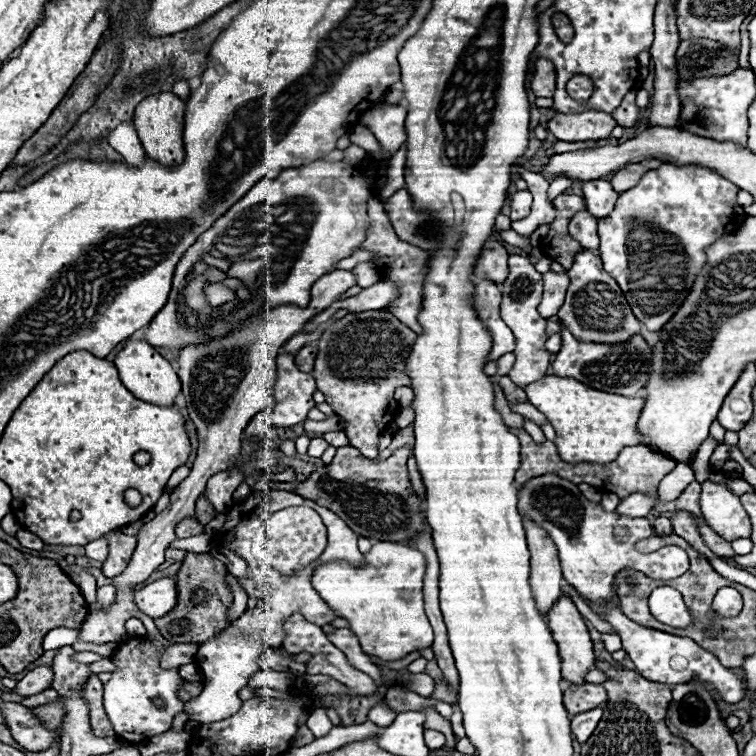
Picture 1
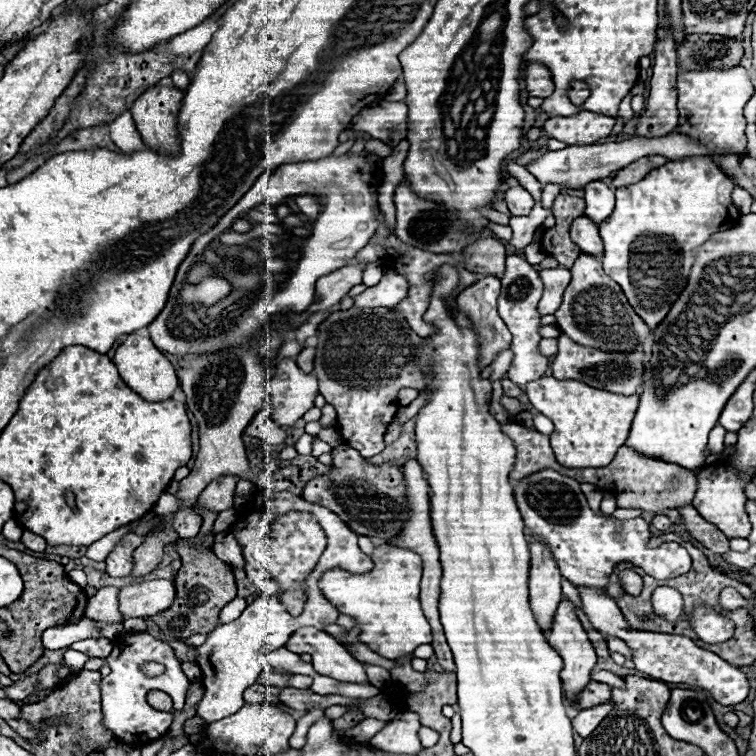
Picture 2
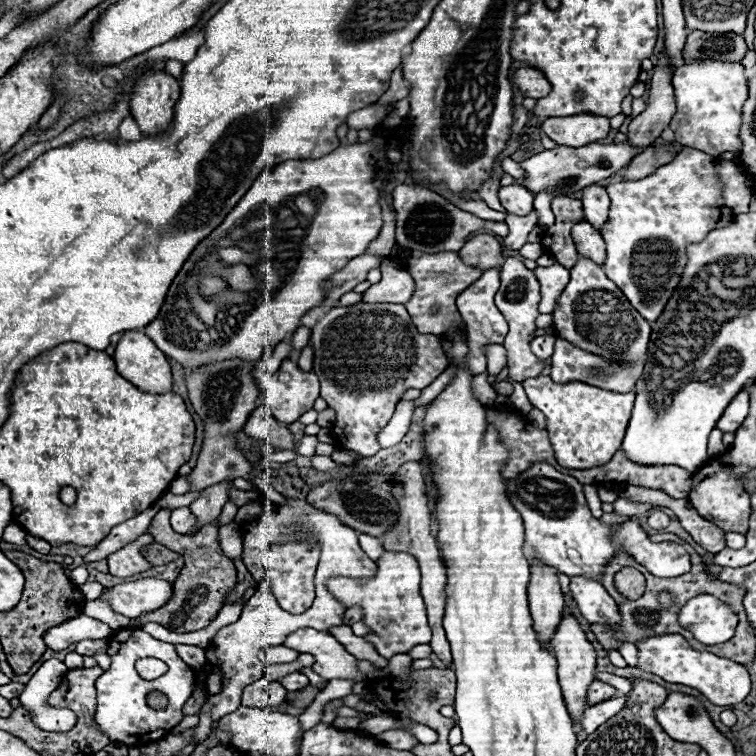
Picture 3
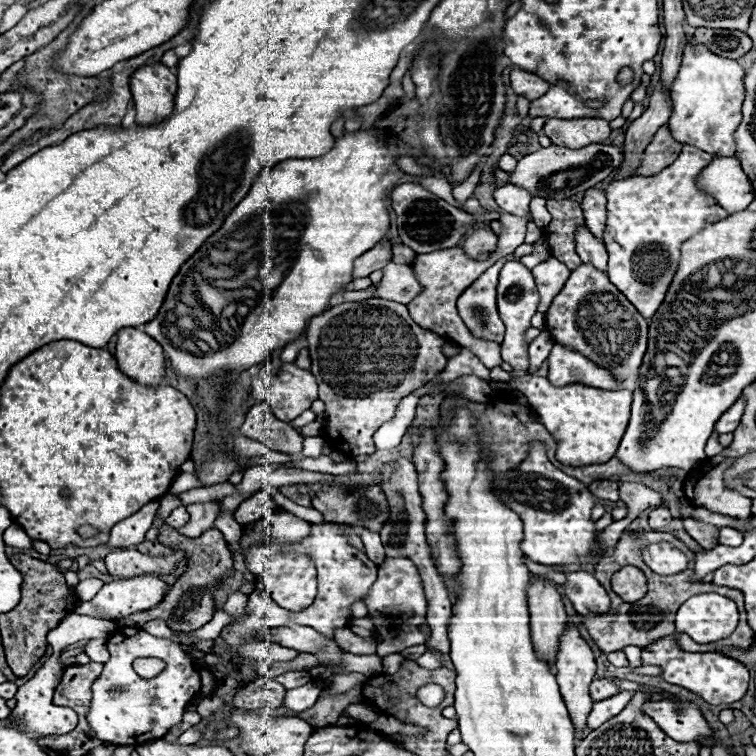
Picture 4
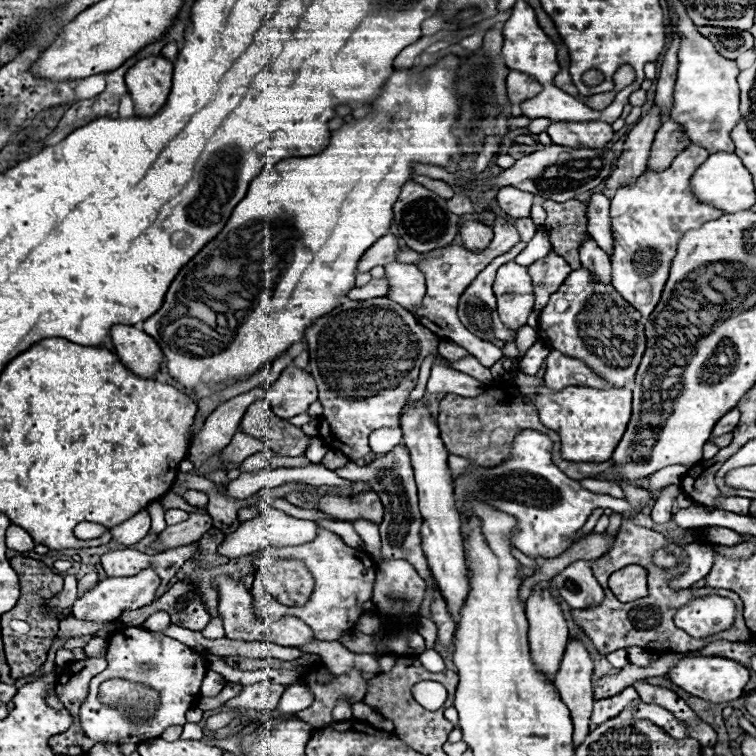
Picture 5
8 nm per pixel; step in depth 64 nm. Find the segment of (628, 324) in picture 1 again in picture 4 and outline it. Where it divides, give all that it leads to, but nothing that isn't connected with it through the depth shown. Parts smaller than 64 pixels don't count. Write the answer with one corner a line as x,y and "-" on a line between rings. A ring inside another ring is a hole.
580,264
572,270
560,294
554,296
546,312
546,330
556,344
584,354
594,364
610,370
618,382
636,374
646,352
646,320
622,296
622,292
610,284
608,276
604,272
596,272
590,264

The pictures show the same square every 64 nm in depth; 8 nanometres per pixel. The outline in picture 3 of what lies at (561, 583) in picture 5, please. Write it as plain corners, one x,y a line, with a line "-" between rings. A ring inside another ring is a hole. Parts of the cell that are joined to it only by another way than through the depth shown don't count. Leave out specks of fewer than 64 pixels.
574,576
570,580
570,594
576,600
580,614
588,622
596,624
606,620
604,624
618,624
618,606
600,582
584,576

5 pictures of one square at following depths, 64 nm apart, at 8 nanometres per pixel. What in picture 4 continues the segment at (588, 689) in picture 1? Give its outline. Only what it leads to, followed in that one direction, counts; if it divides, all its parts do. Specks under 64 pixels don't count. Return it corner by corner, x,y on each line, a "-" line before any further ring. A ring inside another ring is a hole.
598,678
598,680
594,680
590,684
590,696
592,696
594,702
604,700
604,698
610,698
610,696
614,696
618,692
620,692
618,684
612,682
612,680
608,680
608,678

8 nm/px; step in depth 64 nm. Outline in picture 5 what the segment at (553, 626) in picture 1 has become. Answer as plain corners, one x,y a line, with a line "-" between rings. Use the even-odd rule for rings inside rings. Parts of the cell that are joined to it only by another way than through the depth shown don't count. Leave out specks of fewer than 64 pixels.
570,640
560,662
560,670
554,678
554,686
568,706
574,722
574,748
578,748
590,734
590,716
592,716
592,660
580,640

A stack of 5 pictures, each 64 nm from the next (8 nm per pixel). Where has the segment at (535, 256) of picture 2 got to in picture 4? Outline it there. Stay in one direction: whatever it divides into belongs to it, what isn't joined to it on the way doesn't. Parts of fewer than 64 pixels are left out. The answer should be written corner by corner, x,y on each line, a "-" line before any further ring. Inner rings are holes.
520,244
510,256
500,258
494,266
490,266
474,284
470,284
458,298
458,314
470,332
482,340
492,340
502,344
504,340
504,324
496,312
496,284
498,272
506,260
522,258
532,252
532,244

